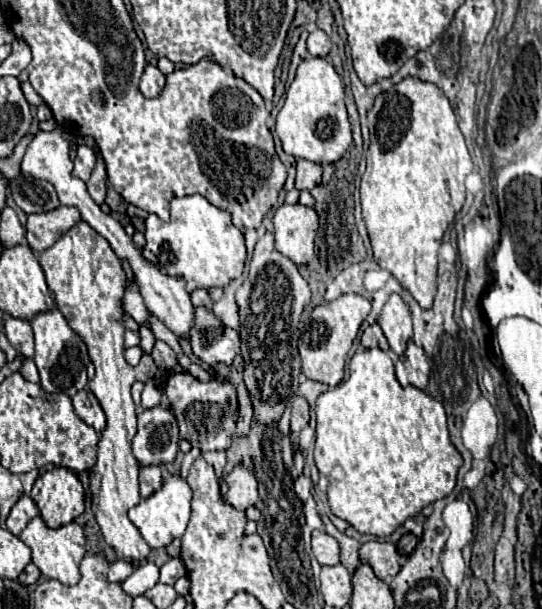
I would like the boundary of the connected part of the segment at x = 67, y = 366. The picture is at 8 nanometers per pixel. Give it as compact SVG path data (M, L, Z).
M59 310L41 312L31 320L33 332L35 332L35 364L41 378L41 388L45 392L63 392L67 396L73 396L75 392L83 390L87 384L87 364L89 354L85 348L85 342L69 328L65 316Z

